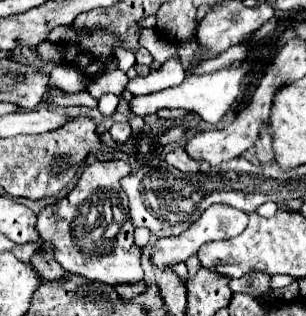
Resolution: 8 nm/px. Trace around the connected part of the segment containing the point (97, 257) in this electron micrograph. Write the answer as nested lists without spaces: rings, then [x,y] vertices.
[[[96,161],[84,169],[76,187],[56,203],[44,207],[37,217],[36,228],[40,231],[42,241],[54,245],[56,261],[68,271],[92,281],[108,283],[108,285],[132,285],[144,281],[144,271],[140,265],[140,247],[134,243],[134,225],[130,219],[128,197],[120,187],[120,179],[130,173],[128,161]]]

